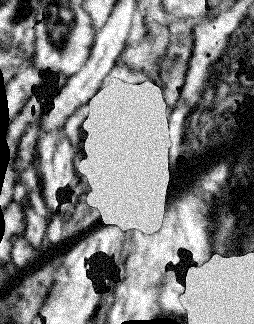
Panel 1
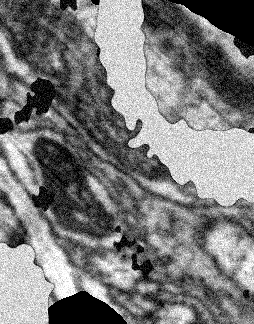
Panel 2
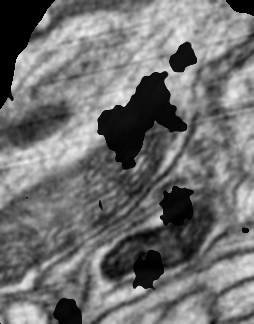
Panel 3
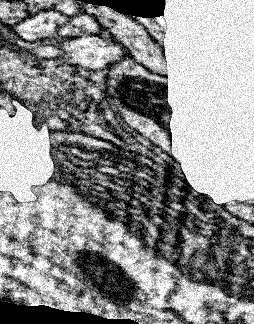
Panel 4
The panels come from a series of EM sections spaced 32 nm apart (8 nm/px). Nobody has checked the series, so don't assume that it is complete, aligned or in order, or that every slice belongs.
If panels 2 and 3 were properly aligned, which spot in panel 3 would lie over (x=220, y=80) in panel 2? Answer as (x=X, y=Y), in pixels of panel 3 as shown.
(x=69, y=82)

